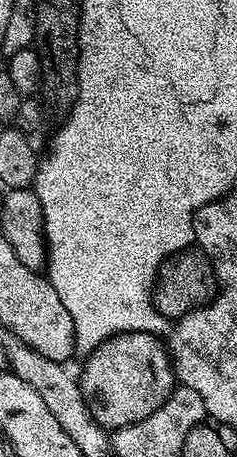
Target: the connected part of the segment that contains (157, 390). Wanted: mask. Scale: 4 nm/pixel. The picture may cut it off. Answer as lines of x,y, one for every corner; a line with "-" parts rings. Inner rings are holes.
146,332
115,334
113,338
104,341
93,354
87,355
83,362
84,371
79,371
78,374
82,396
88,401
88,407
96,423
109,432
121,430
123,426
129,426
138,420
146,420
146,416
150,416
150,412
158,412
158,408
162,408
162,404
166,404
166,400
178,385
168,347
155,334

